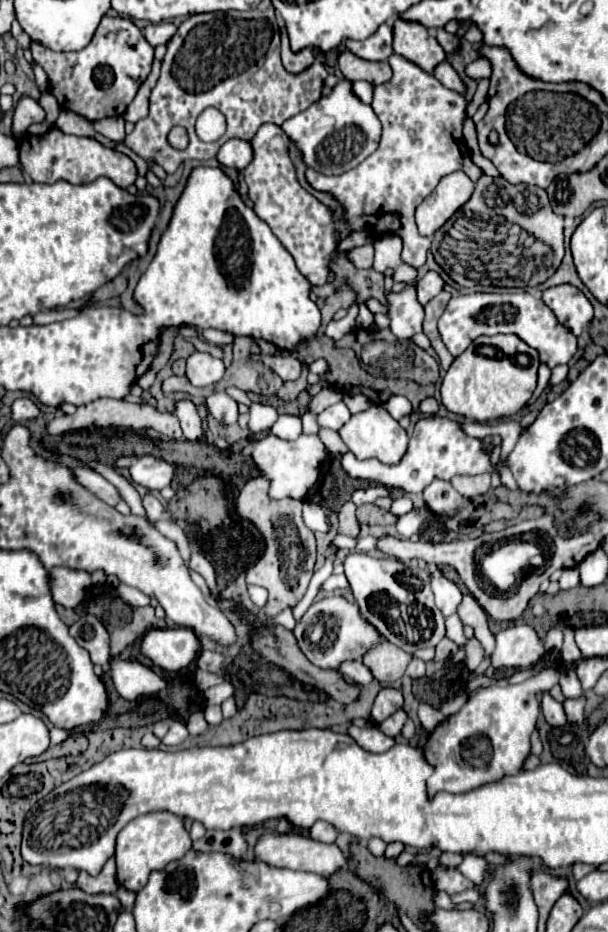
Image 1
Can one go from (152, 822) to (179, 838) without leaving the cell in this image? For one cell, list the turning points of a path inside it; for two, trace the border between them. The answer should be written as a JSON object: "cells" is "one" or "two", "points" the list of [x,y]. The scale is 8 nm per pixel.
{"cells":"one","points":[[165,830]]}

